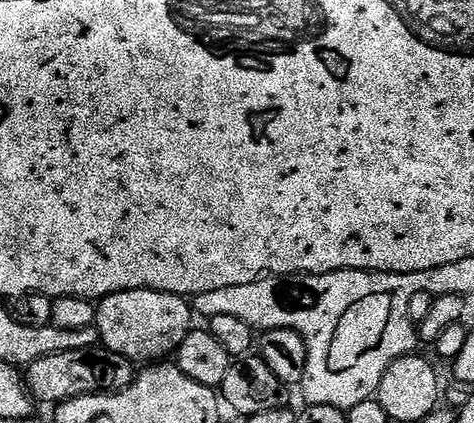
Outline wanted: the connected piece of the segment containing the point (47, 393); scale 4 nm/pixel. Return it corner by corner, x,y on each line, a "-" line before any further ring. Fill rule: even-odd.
102,347
93,349
82,349
81,351
61,351
57,355
45,355
45,359
37,359
37,363
26,366
25,380
27,390
32,398
40,406
51,405
58,407
69,399
77,399
81,395
90,393
120,393
125,387
129,387
135,382
137,372
136,362
131,361
125,355
117,355
117,351
109,351

